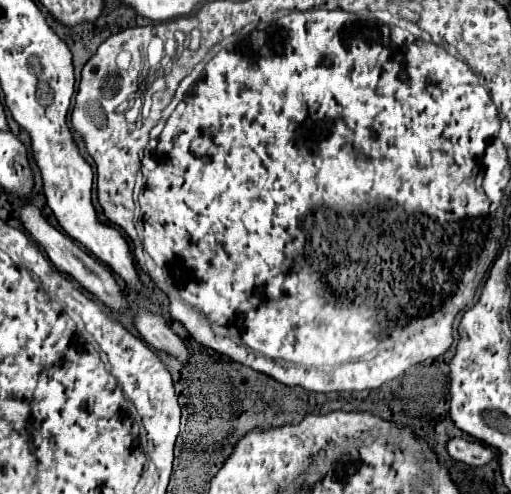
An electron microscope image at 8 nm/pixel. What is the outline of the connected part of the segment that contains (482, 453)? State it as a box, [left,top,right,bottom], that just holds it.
[447,438,495,468]

